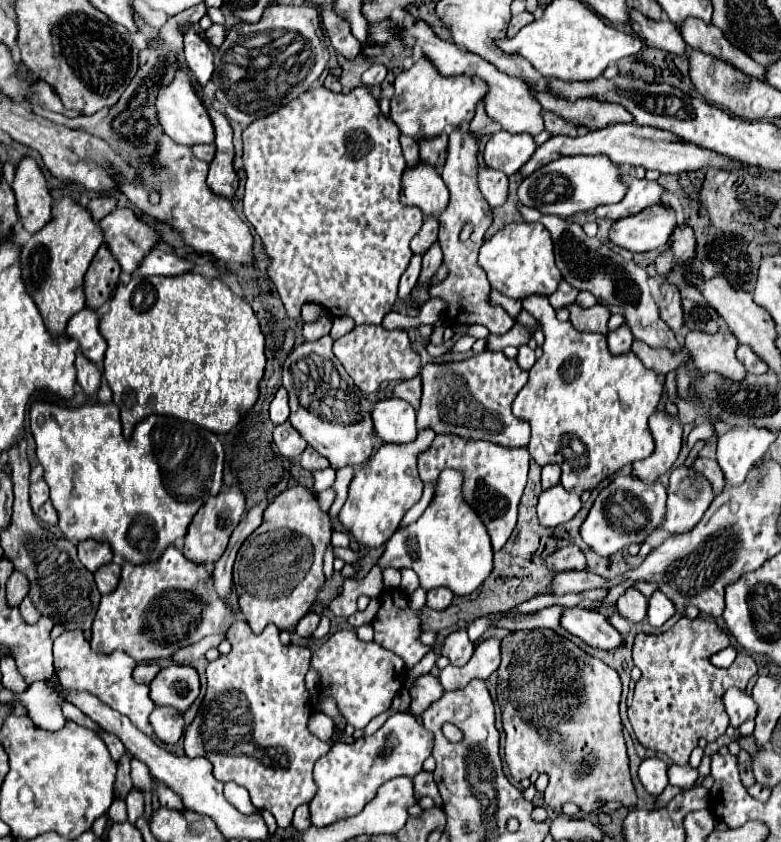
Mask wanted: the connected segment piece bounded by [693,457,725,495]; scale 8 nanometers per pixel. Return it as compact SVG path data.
M697 457L697 459L693 461L693 469L697 469L699 473L703 473L703 475L711 481L715 495L719 495L719 493L723 491L723 487L725 487L725 479L723 479L723 473L719 473L719 465L717 465L717 461L713 461L713 459L705 459L705 457Z

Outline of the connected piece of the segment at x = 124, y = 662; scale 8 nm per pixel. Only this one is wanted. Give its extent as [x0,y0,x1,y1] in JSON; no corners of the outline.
[53,629,155,735]

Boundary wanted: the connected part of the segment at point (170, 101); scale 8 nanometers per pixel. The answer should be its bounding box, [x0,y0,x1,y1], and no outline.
[157,71,213,145]

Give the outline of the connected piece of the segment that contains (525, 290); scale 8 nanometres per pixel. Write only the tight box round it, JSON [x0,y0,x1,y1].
[477,223,561,299]

